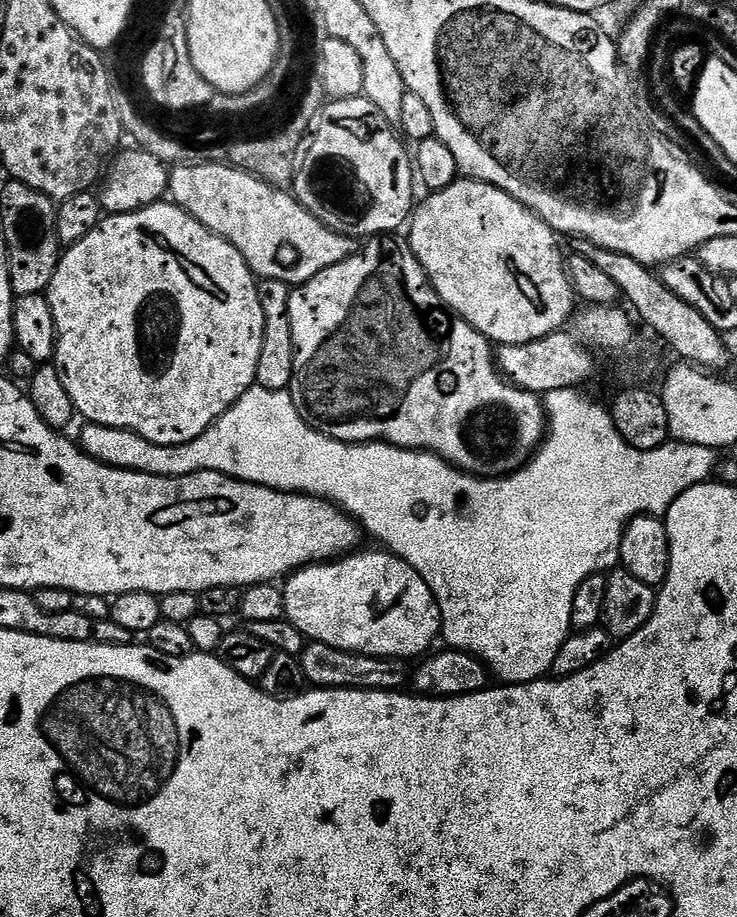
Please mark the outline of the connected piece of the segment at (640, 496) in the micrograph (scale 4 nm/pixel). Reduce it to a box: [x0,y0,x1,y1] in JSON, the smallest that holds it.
[78,386,717,685]

